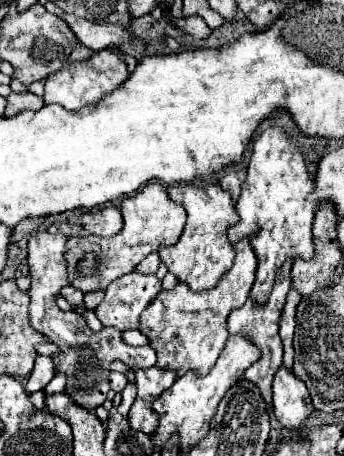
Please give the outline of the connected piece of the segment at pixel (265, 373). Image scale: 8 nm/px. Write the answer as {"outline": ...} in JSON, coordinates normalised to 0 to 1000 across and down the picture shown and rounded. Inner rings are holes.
{"outline":[[[837,566],[837,570],[826,575],[826,588],[808,592],[808,601],[802,601],[802,614],[797,614],[791,645],[785,645],[779,662],[750,667],[750,662],[733,662],[733,654],[721,654],[721,662],[715,662],[703,675],[672,682],[669,693],[663,693],[663,728],[669,728],[669,732],[680,732],[680,728],[709,728],[709,732],[715,732],[727,746],[738,746],[744,759],[762,768],[756,789],[750,789],[744,798],[733,798],[733,803],[709,816],[709,825],[715,825],[721,833],[733,833],[733,838],[756,851],[756,860],[762,860],[762,868],[767,868],[767,877],[773,877],[773,890],[785,890],[785,860],[791,860],[797,816],[802,816],[802,811],[814,807],[814,798],[820,798],[820,746],[814,746],[814,737],[808,737],[808,693],[814,693],[820,667],[826,667],[826,658],[831,658],[831,640],[837,640],[843,627],[849,627],[843,588],[849,588],[849,570]]]}

